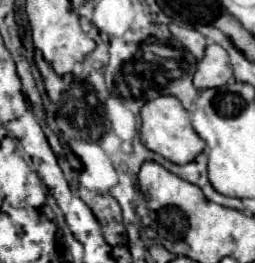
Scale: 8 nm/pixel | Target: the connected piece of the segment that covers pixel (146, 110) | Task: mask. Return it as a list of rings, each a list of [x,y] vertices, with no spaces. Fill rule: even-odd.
[[[162,95],[160,99],[154,99],[154,101],[148,101],[142,111],[140,111],[140,117],[142,117],[142,129],[140,129],[140,135],[142,135],[142,143],[162,155],[164,159],[172,161],[172,163],[178,163],[178,165],[184,165],[184,163],[190,163],[198,153],[202,153],[202,149],[206,147],[204,139],[194,131],[192,127],[192,121],[190,121],[190,113],[182,107],[182,103],[172,97],[172,95]]]

